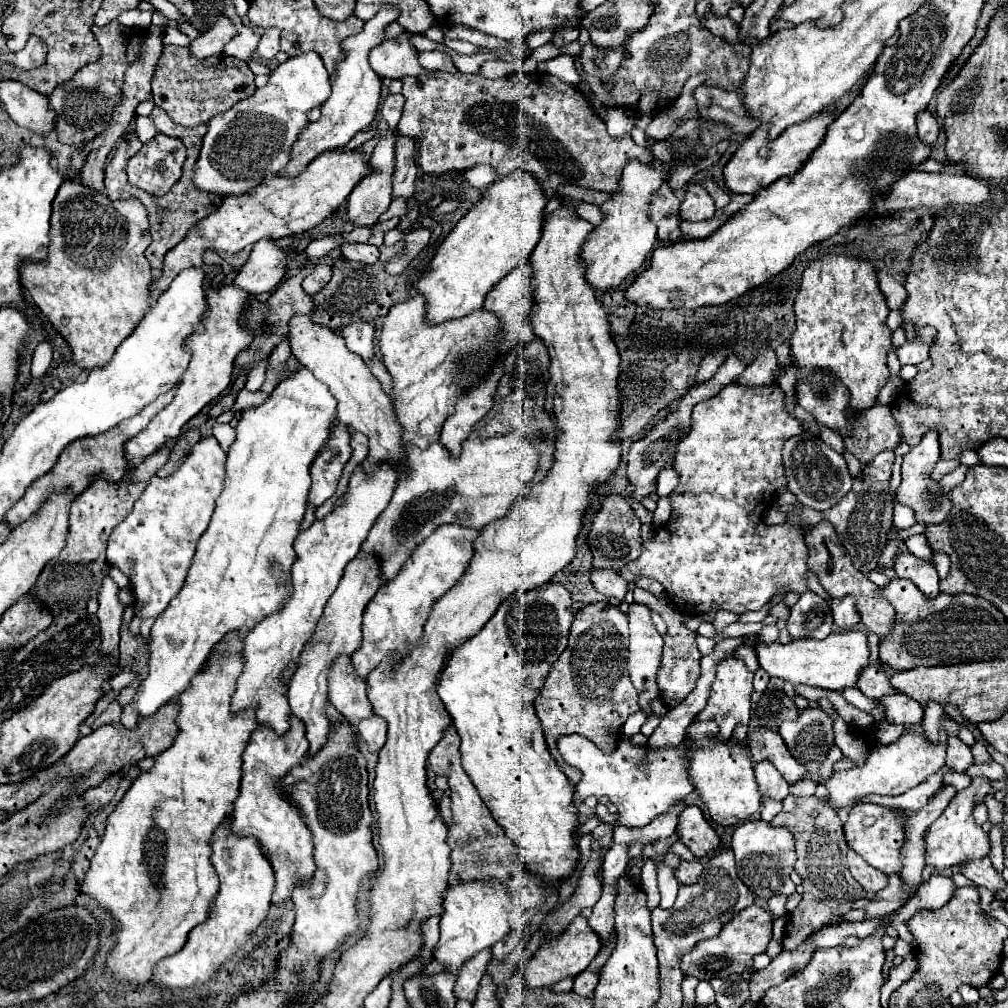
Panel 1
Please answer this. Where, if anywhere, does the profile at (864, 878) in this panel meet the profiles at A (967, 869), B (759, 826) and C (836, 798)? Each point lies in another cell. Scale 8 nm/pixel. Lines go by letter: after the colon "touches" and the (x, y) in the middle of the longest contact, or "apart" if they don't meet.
A: apart
B: apart
C: apart

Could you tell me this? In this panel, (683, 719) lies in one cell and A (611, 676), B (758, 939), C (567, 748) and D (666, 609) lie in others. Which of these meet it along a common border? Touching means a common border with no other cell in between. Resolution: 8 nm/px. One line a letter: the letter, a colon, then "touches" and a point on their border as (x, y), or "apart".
A: apart
B: apart
C: touches (667, 747)
D: touches (693, 689)

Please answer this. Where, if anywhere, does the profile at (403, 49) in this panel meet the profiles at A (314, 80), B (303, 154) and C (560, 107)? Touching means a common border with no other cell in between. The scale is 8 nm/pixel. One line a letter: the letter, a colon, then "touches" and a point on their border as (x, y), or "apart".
A: apart
B: touches (370, 64)
C: touches (412, 75)

